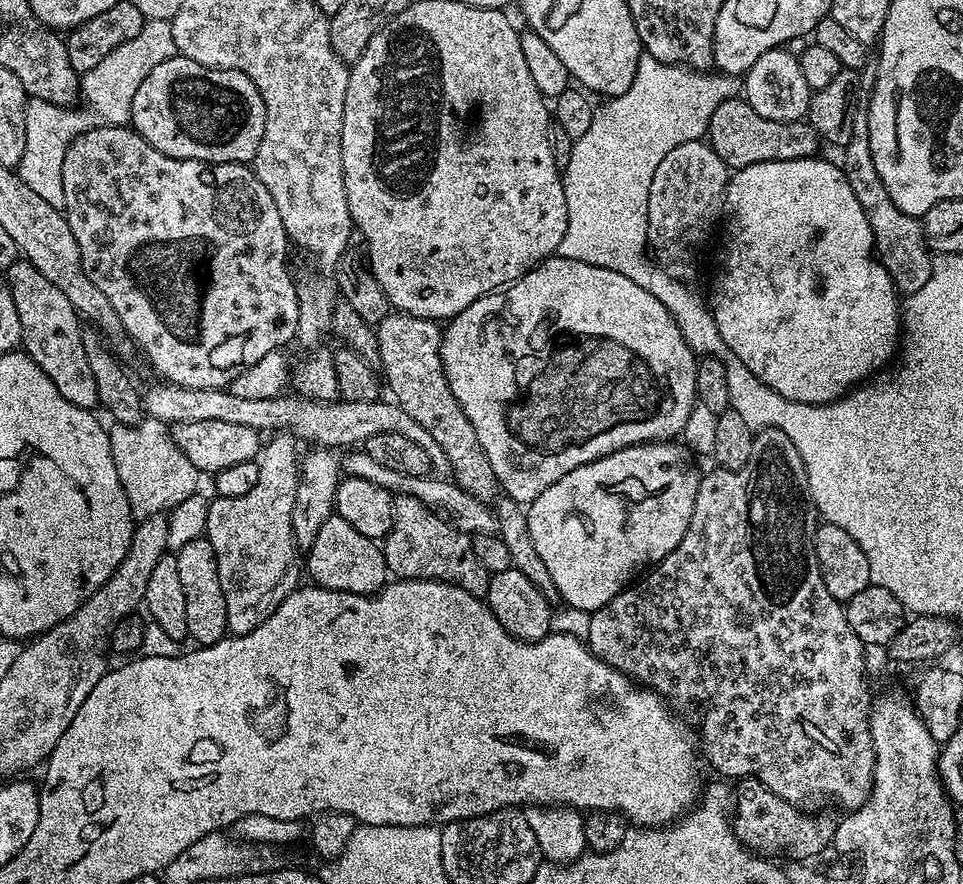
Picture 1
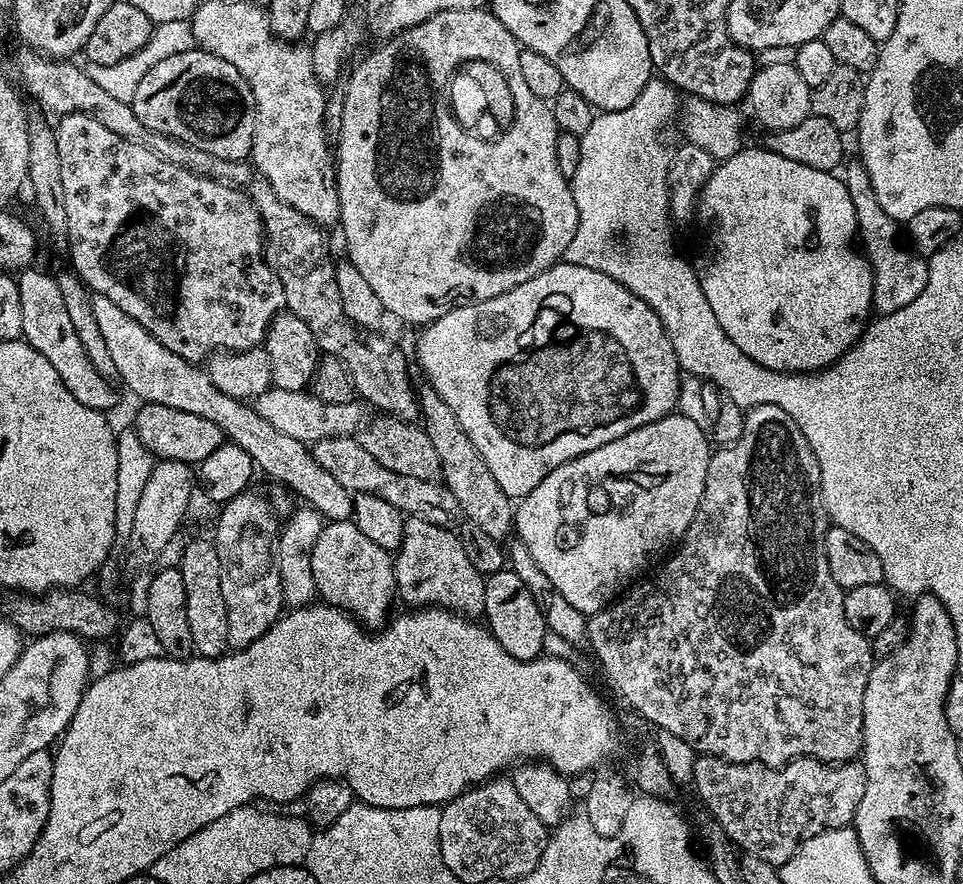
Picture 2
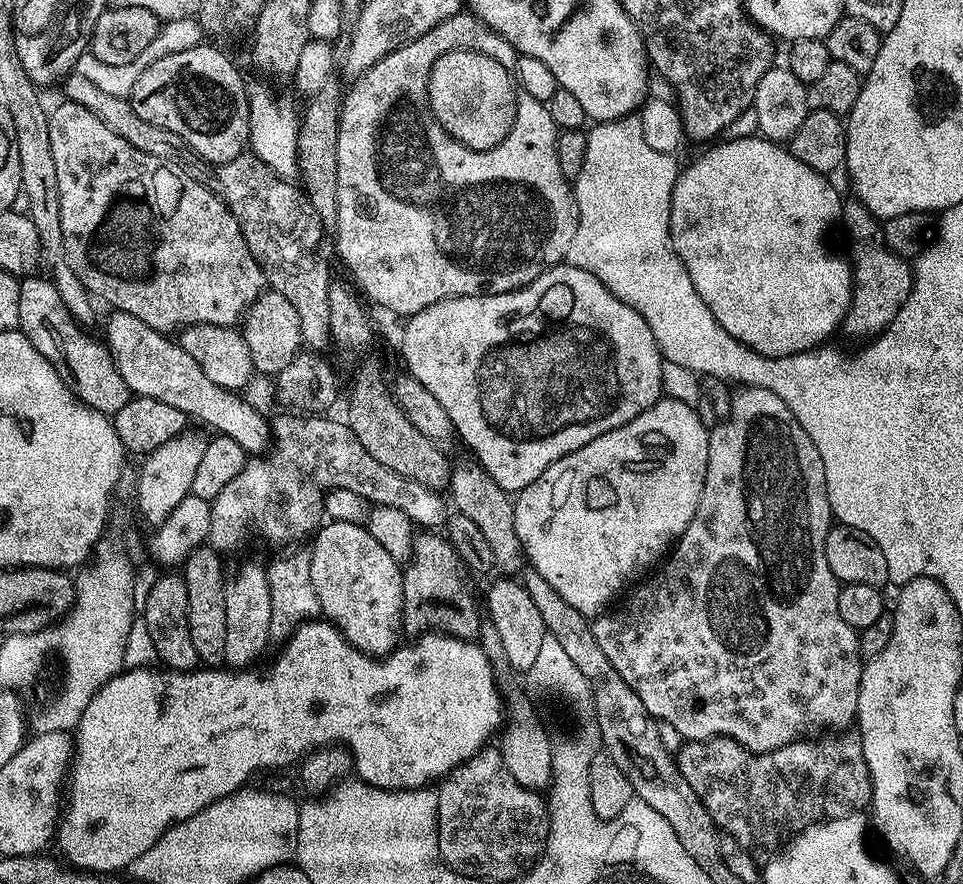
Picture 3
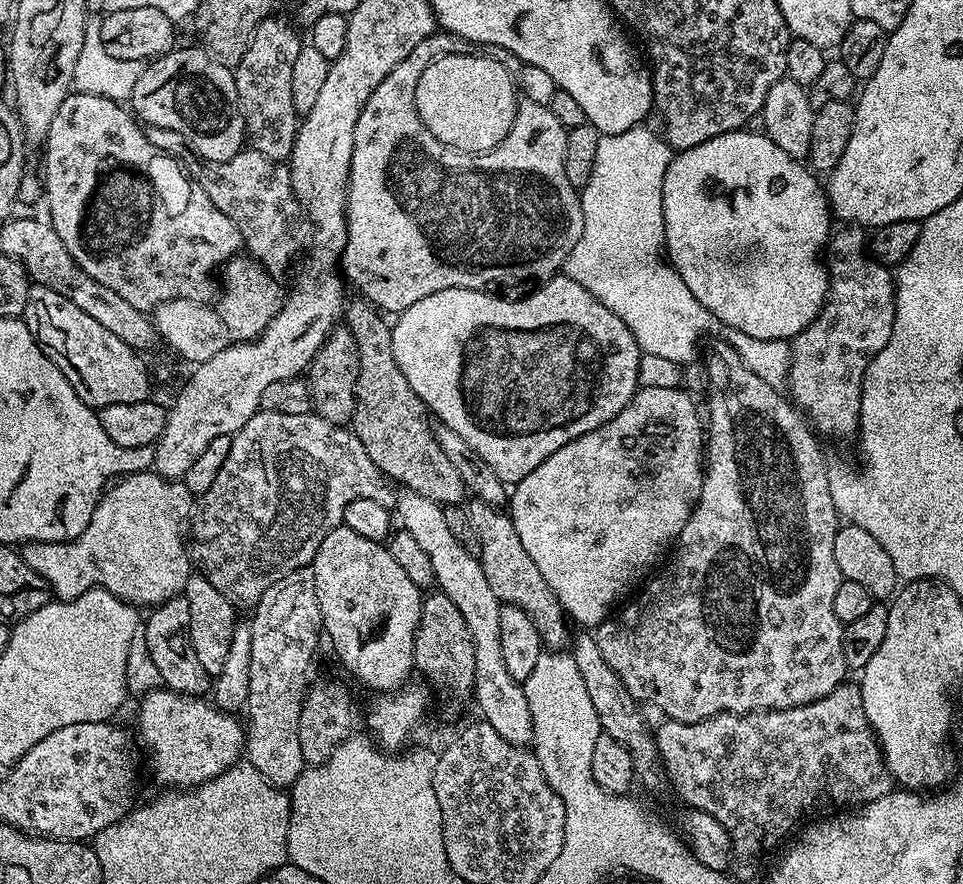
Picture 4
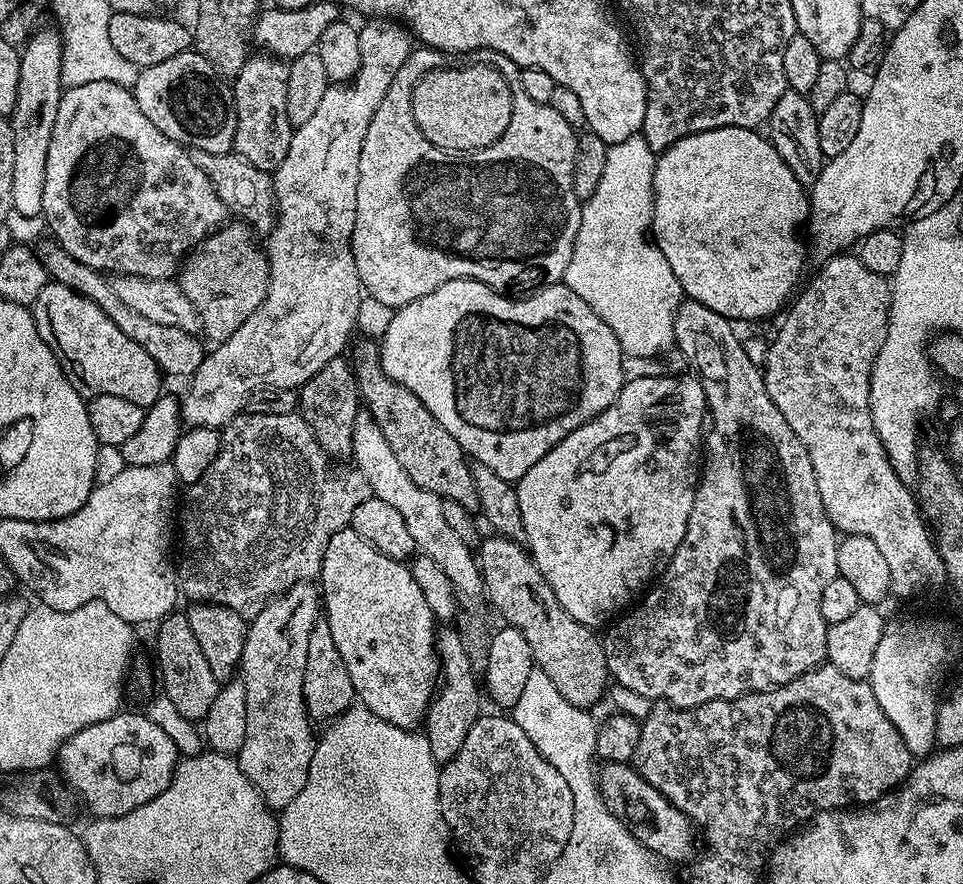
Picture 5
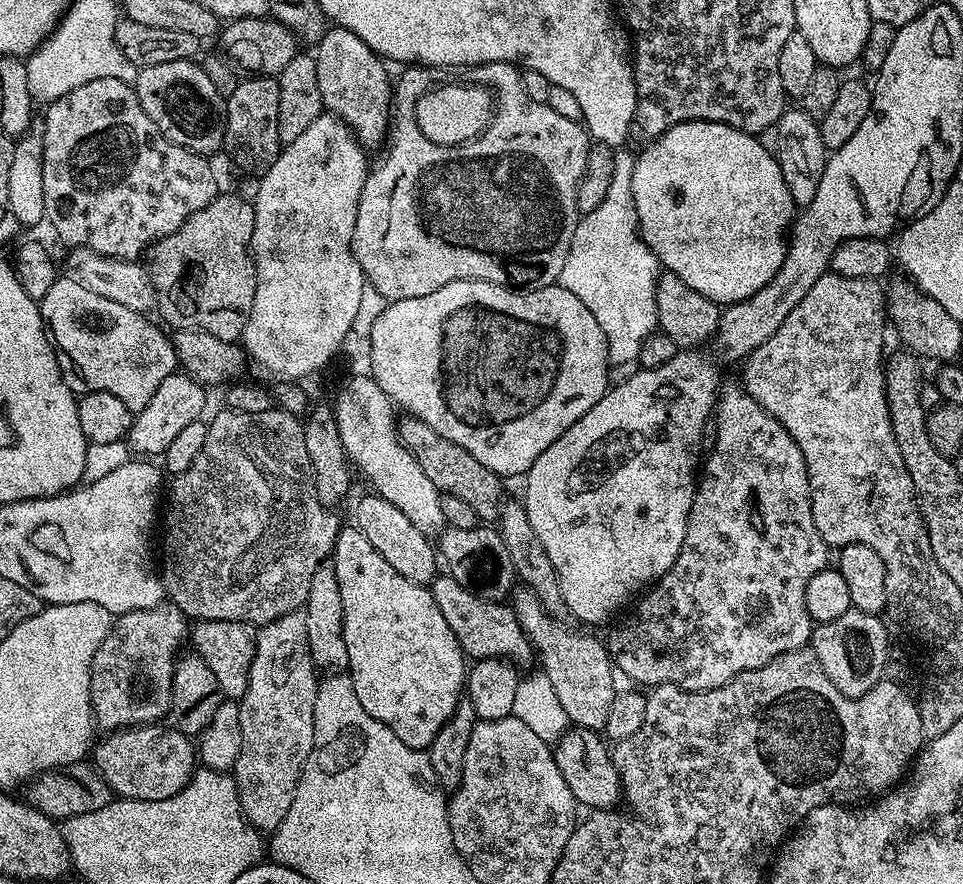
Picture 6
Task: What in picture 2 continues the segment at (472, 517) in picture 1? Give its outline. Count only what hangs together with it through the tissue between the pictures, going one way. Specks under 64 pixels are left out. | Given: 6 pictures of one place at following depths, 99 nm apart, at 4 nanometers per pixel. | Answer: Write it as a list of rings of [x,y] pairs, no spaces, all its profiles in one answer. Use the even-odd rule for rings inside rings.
[[[338,436],[319,441],[318,448],[320,448],[318,459],[321,466],[330,474],[334,474],[334,478],[338,478],[338,482],[353,494],[373,492],[386,498],[390,506],[398,506],[398,510],[409,517],[427,520],[429,524],[437,524],[440,528],[451,529],[452,523],[456,519],[459,521],[464,515],[462,506],[458,506],[458,498],[454,498],[454,494],[450,494],[450,490],[442,482],[410,478],[406,474],[398,474],[382,466],[382,462],[375,460],[364,449],[359,439]]]

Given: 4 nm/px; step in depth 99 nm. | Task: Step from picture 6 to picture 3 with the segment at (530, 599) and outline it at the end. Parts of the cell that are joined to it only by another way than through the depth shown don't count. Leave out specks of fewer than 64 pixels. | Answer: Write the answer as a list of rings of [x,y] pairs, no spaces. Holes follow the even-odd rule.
[[[472,462],[469,468],[453,467],[452,480],[447,486],[447,491],[452,492],[452,500],[450,496],[450,504],[455,511],[466,514],[466,518],[472,519],[478,530],[482,530],[482,534],[486,537],[486,542],[490,545],[490,551],[494,554],[494,562],[499,571],[504,574],[520,574],[526,568],[526,557],[524,548],[518,542],[518,530],[514,530],[514,500],[509,493],[502,490],[502,486],[498,486],[498,482],[494,482],[494,478],[490,478],[490,474],[485,468],[480,467],[479,463]]]

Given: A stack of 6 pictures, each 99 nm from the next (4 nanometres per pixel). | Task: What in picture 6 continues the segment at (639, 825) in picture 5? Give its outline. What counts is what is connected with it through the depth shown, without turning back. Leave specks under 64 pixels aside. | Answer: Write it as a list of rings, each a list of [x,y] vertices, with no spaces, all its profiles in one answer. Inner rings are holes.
[[[575,726],[569,727],[554,744],[558,770],[562,770],[562,778],[566,778],[570,794],[574,794],[577,805],[584,807],[585,804],[585,809],[588,810],[612,810],[619,805],[616,803],[621,803],[622,800],[620,775],[607,746],[609,747],[605,737],[599,731]]]

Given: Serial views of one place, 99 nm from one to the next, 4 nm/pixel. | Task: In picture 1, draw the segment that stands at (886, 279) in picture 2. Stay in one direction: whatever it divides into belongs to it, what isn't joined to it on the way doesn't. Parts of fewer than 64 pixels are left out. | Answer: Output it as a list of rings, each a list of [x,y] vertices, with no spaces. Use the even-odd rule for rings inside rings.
[[[857,107],[854,114],[854,134],[850,134],[850,142],[842,150],[842,156],[842,167],[850,182],[850,190],[854,190],[854,198],[862,202],[862,210],[870,222],[875,255],[888,272],[888,277],[896,283],[897,293],[911,294],[921,290],[930,279],[934,256],[924,240],[923,223],[915,216],[902,214],[902,210],[894,206],[890,194],[886,194],[882,178],[878,178],[878,170],[874,170],[874,157],[870,154],[868,141],[867,107]]]

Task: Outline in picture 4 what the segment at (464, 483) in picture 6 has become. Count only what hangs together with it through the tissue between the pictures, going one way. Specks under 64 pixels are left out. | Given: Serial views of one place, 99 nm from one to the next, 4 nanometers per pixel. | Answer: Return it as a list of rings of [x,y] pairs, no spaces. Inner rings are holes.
[[[363,298],[349,299],[342,313],[343,323],[358,342],[358,382],[356,383],[356,409],[352,415],[351,429],[366,446],[374,466],[382,470],[389,480],[430,498],[441,506],[463,505],[466,489],[457,468],[446,458],[438,446],[429,410],[410,390],[406,374],[398,370],[392,349],[392,324],[384,321],[381,309]]]

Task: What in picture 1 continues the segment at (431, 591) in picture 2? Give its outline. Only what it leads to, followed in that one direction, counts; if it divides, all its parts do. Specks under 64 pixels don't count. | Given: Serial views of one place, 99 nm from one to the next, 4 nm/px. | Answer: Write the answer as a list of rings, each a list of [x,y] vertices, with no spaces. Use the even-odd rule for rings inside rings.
[[[397,495],[392,501],[392,529],[382,541],[389,573],[401,580],[447,580],[470,594],[483,597],[490,574],[478,562],[472,549],[472,536],[460,532],[439,512],[413,496]]]

